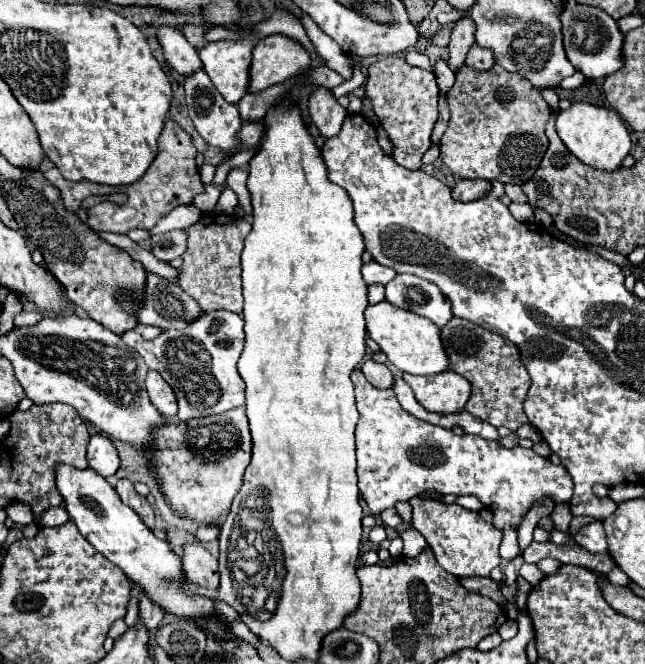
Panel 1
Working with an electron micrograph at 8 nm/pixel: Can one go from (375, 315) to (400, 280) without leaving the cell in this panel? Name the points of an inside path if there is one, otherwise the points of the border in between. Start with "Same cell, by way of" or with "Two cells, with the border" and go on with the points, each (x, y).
Two cells, with the border (384, 299), (389, 304), (395, 306), (395, 308), (402, 308), (413, 314), (428, 318), (440, 329)

